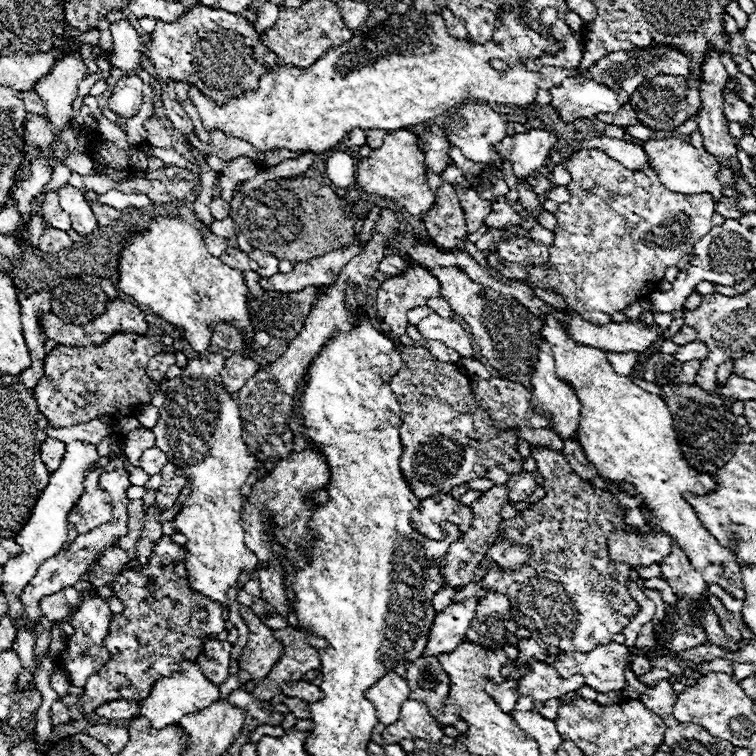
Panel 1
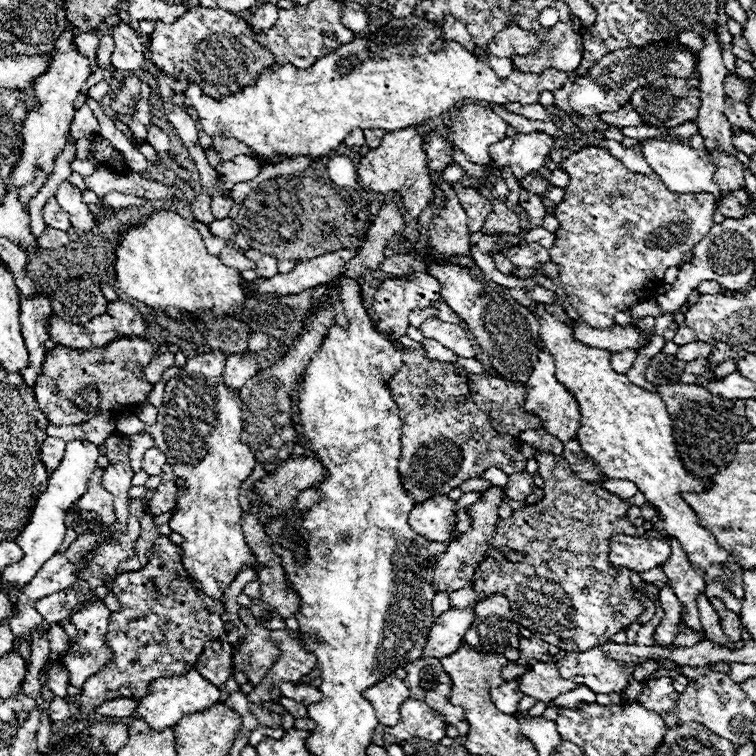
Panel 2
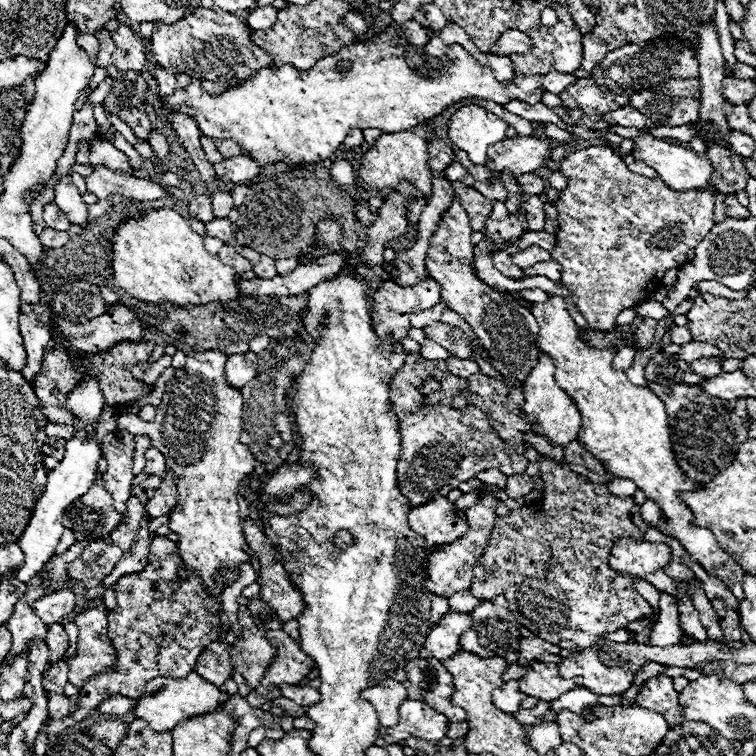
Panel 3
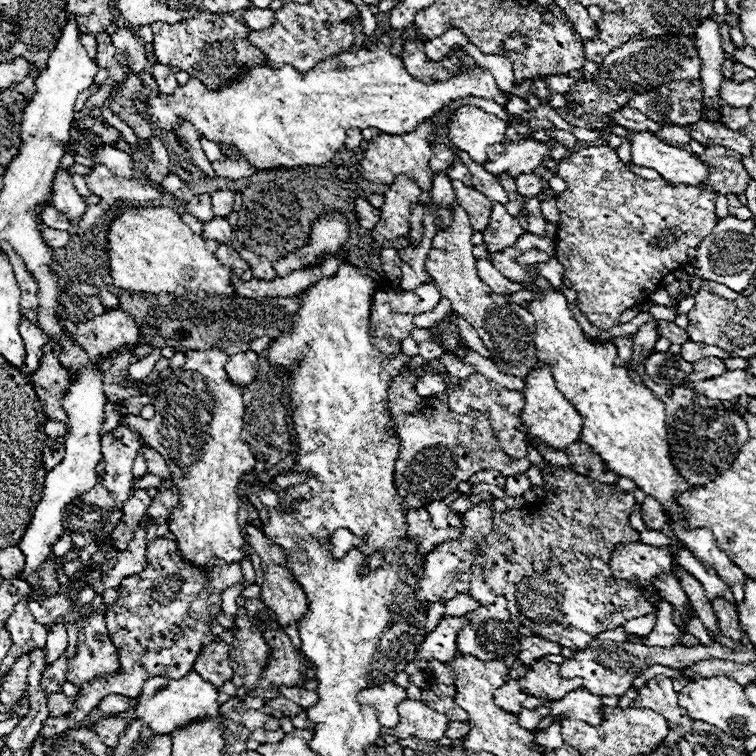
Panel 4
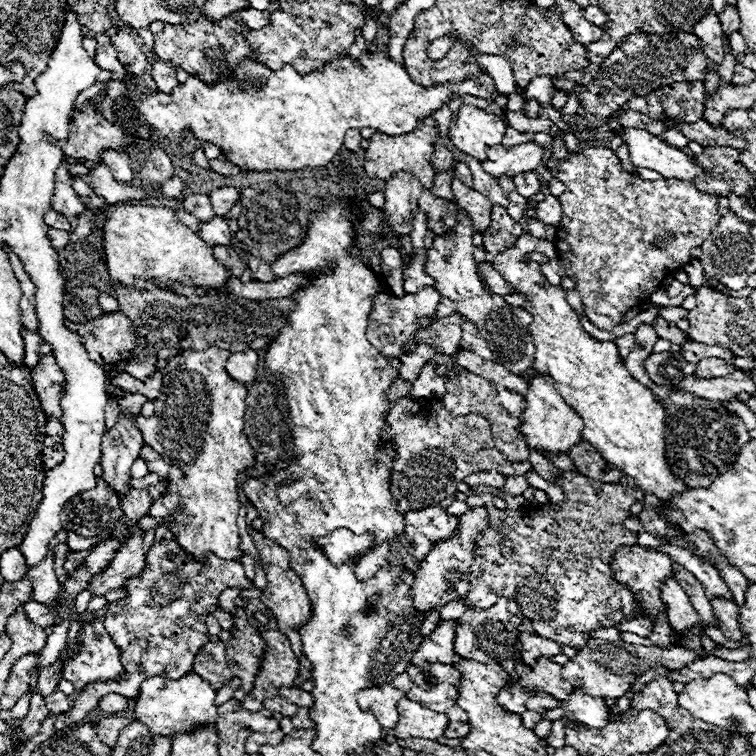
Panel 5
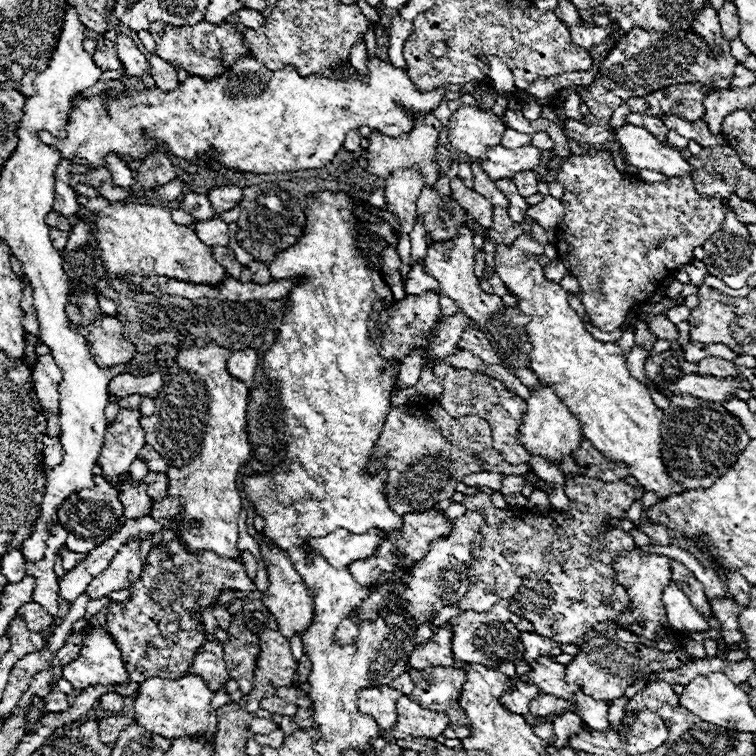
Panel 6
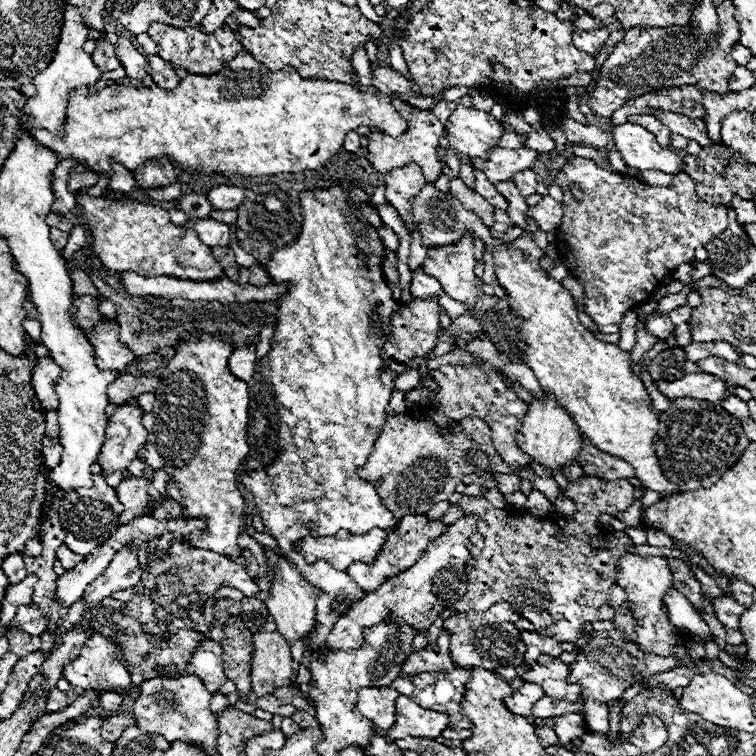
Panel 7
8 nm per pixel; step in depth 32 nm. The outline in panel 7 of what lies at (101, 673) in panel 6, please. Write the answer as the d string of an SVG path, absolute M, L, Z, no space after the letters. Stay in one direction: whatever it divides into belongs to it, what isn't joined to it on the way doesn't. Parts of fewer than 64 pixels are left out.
M92 632L84 642L80 656L64 668L64 678L84 690L118 690L130 686L130 674L120 664L114 644L100 632Z

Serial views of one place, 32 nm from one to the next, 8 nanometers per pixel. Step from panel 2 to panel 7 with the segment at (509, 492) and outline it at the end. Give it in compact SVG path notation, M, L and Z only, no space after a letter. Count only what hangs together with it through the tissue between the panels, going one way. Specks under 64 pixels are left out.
M496 474L496 480L498 480L498 490L506 496L506 494L514 494L520 490L520 484L522 484L522 478L518 474Z

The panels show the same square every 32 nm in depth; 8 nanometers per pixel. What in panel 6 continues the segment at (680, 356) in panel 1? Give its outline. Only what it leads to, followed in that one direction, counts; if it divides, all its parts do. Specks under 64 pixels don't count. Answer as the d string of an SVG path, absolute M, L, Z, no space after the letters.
M688 342L686 346L682 346L682 352L684 352L684 358L688 362L700 362L702 358L710 358L710 356L718 356L718 358L724 358L724 360L730 360L730 362L736 358L736 354L724 344Z

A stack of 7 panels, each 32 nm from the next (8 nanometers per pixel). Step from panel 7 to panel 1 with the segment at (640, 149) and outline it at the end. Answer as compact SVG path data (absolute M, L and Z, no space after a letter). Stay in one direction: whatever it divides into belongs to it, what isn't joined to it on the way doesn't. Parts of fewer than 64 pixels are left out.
M662 138L662 140L648 140L644 144L644 152L648 156L648 162L656 168L656 172L662 176L662 182L668 190L672 192L682 192L682 194L702 194L710 192L714 200L722 198L722 182L718 180L720 164L708 154L704 148L698 150L690 142L682 138Z

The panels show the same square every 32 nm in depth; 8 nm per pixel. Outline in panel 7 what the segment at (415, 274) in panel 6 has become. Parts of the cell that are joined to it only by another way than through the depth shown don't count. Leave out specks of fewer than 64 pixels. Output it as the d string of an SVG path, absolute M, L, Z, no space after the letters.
M422 266L412 272L412 282L410 282L410 294L414 298L426 298L426 296L442 296L442 286L436 282L436 278L428 278L424 274Z

